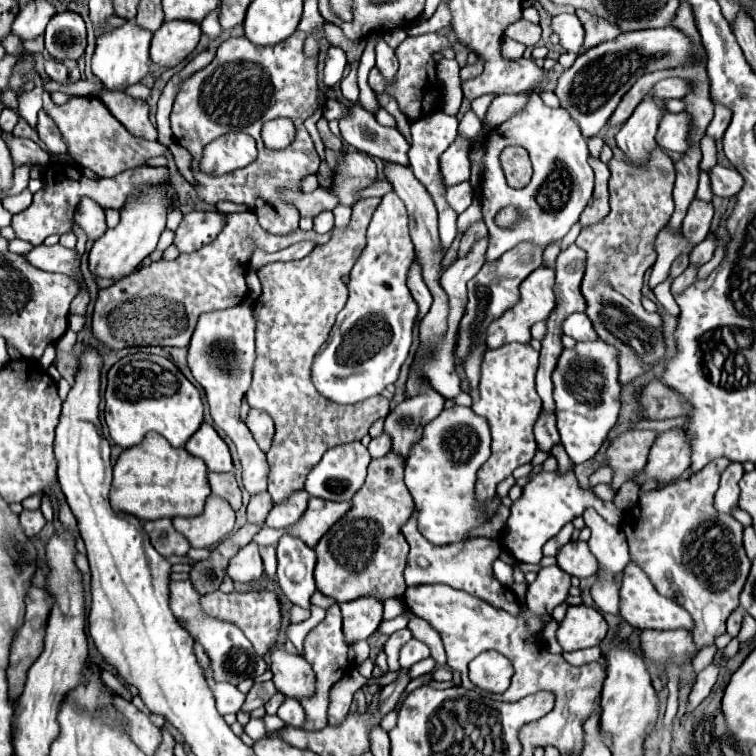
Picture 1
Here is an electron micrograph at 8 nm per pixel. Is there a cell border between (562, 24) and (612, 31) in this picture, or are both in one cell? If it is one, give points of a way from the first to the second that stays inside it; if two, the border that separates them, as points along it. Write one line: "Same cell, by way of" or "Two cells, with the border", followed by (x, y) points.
Two cells, with the border (576, 13), (577, 17), (579, 17), (581, 23), (583, 24), (583, 27), (585, 28), (584, 43), (580, 53)

